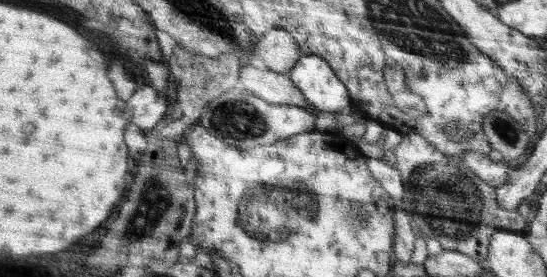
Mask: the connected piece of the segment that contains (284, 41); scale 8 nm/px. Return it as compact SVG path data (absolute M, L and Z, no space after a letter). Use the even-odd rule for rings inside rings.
M283 29L268 31L259 37L259 47L255 51L256 63L269 70L285 74L303 57L297 40Z

